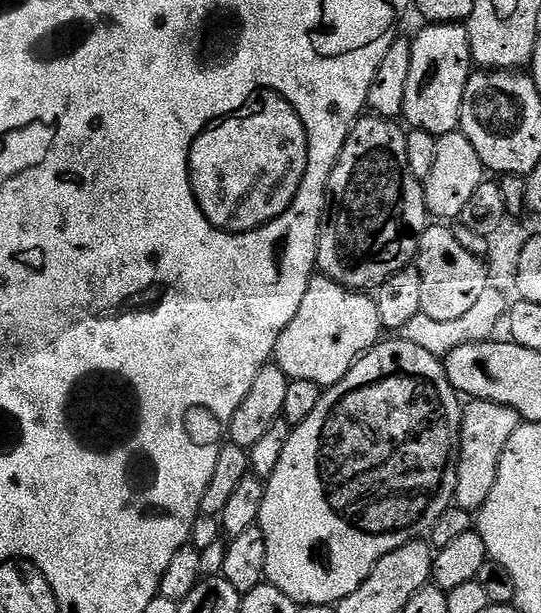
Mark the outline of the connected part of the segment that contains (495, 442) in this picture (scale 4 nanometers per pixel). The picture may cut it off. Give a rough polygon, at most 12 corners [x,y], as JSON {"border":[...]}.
{"border":[[473,400],[459,435],[456,509],[487,504],[522,421]]}

